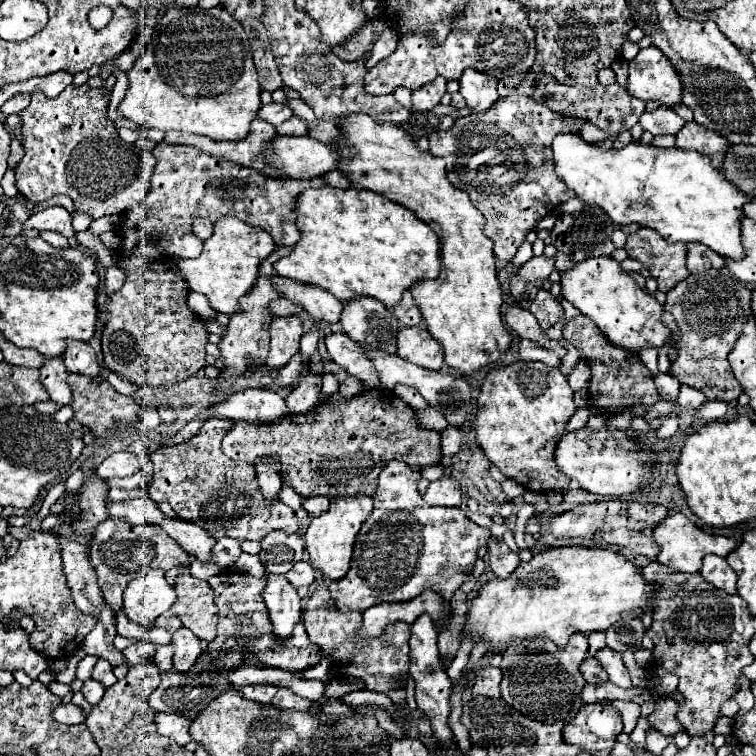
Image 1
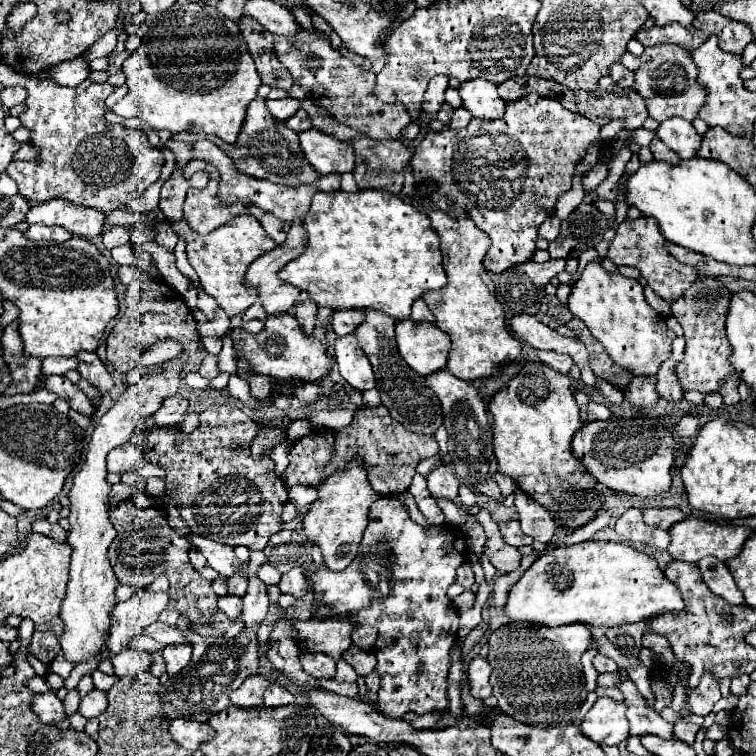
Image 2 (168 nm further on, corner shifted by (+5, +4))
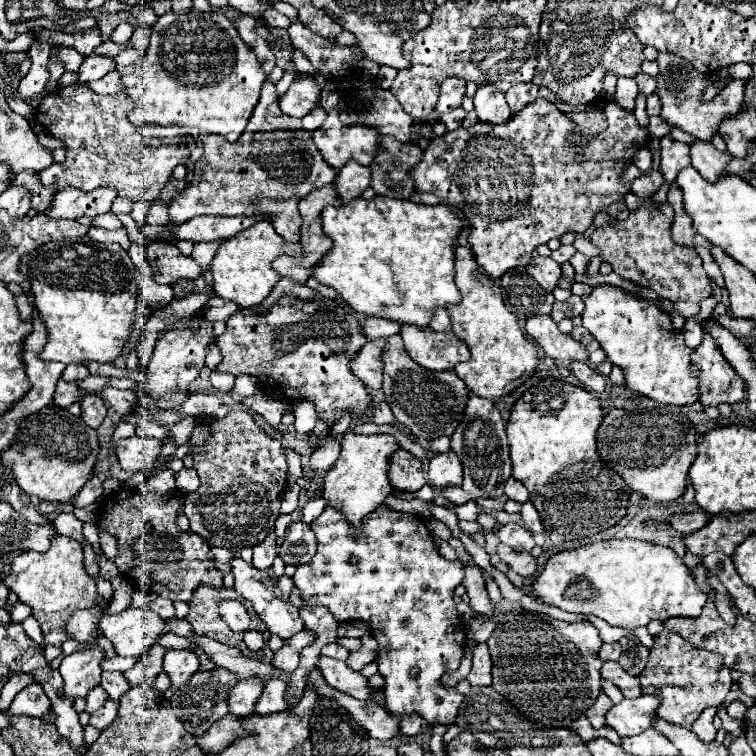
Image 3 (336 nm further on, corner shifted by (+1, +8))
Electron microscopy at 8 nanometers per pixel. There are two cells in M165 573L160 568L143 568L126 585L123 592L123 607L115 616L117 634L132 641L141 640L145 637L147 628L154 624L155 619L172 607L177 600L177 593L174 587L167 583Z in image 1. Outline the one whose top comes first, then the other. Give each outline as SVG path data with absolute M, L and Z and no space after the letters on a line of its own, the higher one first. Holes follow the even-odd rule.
M143 568L126 585L122 609L129 620L148 628L159 615L172 607L177 593L167 583L165 573L160 568Z
M123 609L116 613L115 622L117 634L122 635L122 637L127 637L132 641L145 637L147 627L129 620L127 615L123 613Z

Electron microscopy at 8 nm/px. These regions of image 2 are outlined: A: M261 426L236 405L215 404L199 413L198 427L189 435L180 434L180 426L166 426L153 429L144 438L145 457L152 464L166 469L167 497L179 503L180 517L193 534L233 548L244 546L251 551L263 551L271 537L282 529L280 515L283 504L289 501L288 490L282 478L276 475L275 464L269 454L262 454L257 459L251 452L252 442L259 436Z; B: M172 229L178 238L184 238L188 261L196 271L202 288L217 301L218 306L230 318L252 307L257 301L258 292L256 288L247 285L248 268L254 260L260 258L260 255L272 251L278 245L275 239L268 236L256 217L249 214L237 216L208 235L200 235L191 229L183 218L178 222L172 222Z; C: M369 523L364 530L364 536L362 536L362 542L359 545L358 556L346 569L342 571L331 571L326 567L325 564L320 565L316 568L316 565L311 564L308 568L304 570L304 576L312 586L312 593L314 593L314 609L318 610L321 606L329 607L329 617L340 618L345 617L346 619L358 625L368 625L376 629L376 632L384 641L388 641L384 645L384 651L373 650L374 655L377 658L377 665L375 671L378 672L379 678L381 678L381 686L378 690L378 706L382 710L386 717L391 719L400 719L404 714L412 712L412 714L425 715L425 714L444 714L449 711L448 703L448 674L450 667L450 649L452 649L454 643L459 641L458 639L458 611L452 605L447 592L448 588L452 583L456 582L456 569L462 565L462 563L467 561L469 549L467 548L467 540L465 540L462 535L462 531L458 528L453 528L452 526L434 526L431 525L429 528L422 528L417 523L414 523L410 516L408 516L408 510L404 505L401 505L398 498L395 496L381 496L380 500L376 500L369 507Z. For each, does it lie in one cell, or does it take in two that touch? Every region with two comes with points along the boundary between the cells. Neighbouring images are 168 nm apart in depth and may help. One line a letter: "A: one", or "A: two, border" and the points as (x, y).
A: one
B: one
C: one

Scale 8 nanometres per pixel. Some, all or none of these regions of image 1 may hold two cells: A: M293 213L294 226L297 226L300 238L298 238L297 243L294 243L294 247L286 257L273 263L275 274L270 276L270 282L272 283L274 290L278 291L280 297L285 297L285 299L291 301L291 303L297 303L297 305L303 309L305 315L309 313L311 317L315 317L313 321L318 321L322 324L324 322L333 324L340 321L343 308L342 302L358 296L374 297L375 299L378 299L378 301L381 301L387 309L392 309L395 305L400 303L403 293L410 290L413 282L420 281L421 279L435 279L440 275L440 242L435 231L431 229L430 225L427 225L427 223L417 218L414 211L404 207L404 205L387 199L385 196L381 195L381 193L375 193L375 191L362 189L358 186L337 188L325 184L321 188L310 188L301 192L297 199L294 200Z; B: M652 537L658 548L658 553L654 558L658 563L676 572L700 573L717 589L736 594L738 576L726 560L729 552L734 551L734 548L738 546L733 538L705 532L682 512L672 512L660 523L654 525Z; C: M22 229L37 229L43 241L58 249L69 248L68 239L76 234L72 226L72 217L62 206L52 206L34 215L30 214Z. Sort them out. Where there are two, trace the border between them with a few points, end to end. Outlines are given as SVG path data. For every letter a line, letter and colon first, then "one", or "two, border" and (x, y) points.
A: two, border (275, 274), (321, 286), (342, 301)
B: two, border (725, 558), (717, 554), (707, 553), (701, 560), (700, 572)
C: two, border (40, 232), (42, 230), (52, 230), (62, 234), (67, 239)

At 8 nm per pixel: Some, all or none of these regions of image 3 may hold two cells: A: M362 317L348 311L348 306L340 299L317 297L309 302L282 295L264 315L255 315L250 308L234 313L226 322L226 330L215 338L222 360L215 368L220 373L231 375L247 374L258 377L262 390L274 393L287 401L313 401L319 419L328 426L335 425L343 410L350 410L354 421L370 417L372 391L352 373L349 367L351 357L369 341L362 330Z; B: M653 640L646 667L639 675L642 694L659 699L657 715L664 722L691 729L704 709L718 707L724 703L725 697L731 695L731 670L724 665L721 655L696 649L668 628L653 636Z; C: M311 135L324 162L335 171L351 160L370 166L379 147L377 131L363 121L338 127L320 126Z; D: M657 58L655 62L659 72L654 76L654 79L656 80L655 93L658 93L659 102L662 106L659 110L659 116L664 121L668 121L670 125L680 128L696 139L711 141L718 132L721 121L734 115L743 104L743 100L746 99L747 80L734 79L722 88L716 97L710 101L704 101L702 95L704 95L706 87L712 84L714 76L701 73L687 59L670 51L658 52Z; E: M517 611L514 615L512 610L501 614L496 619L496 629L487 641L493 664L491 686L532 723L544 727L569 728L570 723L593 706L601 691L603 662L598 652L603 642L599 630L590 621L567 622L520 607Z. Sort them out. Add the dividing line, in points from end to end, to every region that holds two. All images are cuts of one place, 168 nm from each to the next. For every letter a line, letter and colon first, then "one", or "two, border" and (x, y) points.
A: one
B: one
C: one
D: one
E: one

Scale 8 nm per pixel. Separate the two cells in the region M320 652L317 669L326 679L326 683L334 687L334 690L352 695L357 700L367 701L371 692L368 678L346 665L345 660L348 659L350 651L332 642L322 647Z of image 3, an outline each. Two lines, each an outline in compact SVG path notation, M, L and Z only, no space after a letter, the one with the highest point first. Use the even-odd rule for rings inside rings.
M335 642L326 644L322 649L320 649L320 652L320 656L324 655L324 657L332 657L332 659L340 659L341 661L348 659L350 654L348 649Z
M322 655L318 658L317 669L326 679L326 683L334 687L334 690L352 695L357 700L368 700L371 692L368 678L366 679L359 672L350 669L345 661Z

